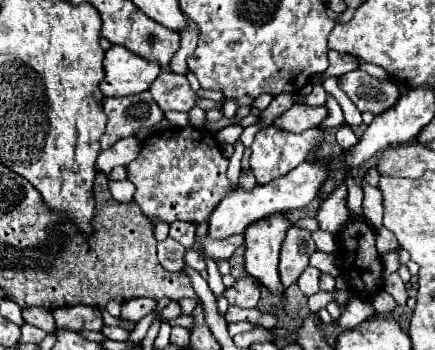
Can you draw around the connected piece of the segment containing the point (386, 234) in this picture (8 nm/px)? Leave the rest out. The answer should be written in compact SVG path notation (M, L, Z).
M385 227L376 230L376 248L379 254L386 254L398 247L398 242L393 233Z

